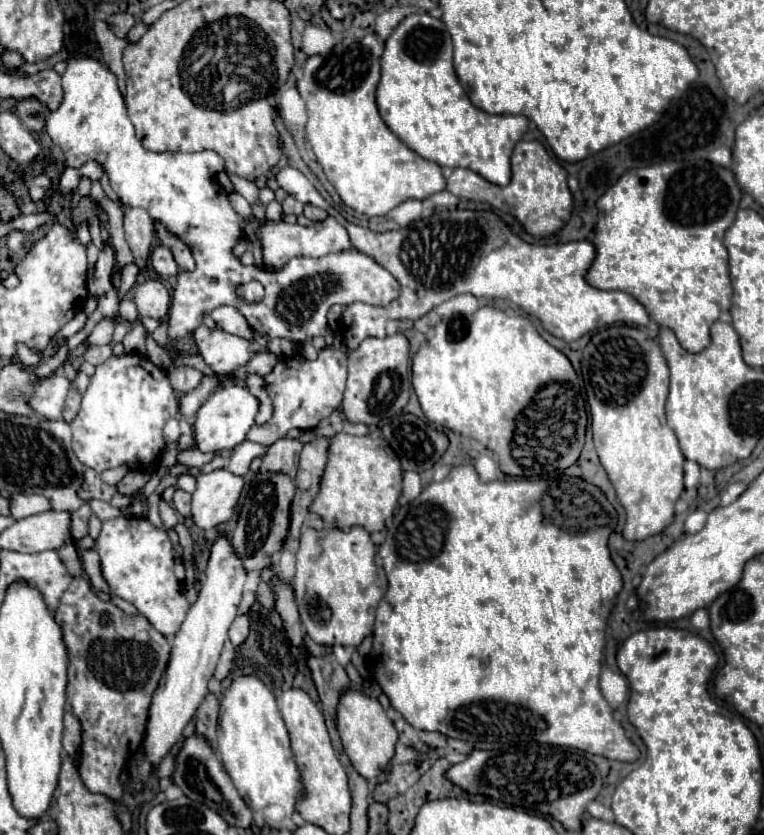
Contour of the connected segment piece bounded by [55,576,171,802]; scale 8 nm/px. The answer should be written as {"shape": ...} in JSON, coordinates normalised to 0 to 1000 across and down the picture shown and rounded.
{"shape":[[[109,690],[96,692],[93,702],[82,709],[77,728],[72,733],[72,743],[75,747],[80,747],[82,766],[90,781],[88,843],[93,846],[93,855],[106,865],[106,898],[101,910],[103,929],[116,949],[143,953],[145,958],[153,960],[161,953],[161,941],[156,937],[156,929],[166,910],[185,893],[198,834],[219,800],[221,778],[224,778],[221,766],[211,762],[190,738],[164,735],[151,723],[130,719]]]}

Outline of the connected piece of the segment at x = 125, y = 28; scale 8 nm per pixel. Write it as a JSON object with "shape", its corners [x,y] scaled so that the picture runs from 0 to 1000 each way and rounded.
{"shape":[[[156,14],[156,17],[143,19],[143,22],[140,22],[140,29],[143,29],[145,36],[151,38],[151,43],[161,46],[161,43],[166,43],[166,38],[171,36],[171,31],[177,29],[177,22],[174,22],[171,17],[166,17],[166,14]]]}

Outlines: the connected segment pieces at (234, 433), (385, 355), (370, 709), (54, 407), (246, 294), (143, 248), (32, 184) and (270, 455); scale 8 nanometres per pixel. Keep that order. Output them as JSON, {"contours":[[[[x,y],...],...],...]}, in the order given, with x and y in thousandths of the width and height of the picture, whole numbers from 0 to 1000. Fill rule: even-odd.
{"contours":[[[[295,457],[289,460],[260,489],[258,503],[253,510],[253,527],[255,539],[260,541],[287,541],[287,539],[302,539],[310,532],[315,532],[326,517],[326,513],[334,508],[339,481],[334,474],[326,472],[326,467],[313,457]]],[[[527,400],[504,405],[478,405],[467,419],[457,422],[457,450],[449,472],[454,484],[457,508],[496,508],[527,491],[538,472],[538,443],[535,443],[535,410]]],[[[454,824],[441,843],[441,874],[449,889],[449,898],[457,905],[462,920],[478,932],[488,934],[512,913],[517,903],[517,891],[520,891],[520,874],[514,865],[507,860],[501,846],[496,843],[493,836],[483,836],[475,826],[462,826]]],[[[72,446],[72,448],[62,450],[48,462],[48,469],[41,479],[43,491],[51,498],[80,501],[80,491],[82,491],[85,477],[88,477],[88,467],[90,467],[90,455],[80,446]]],[[[326,338],[323,340],[313,343],[310,352],[317,359],[326,359],[326,362],[336,362],[344,356],[332,354],[332,340],[334,338]]],[[[164,249],[164,285],[177,307],[179,319],[190,319],[198,292],[203,283],[203,271],[187,249]]],[[[54,208],[48,213],[35,213],[35,223],[38,223],[41,237],[48,242],[48,240],[54,240],[59,235],[59,228],[67,223],[67,216],[59,208]]],[[[365,525],[355,534],[347,537],[344,544],[344,560],[355,565],[373,565],[381,572],[386,572],[389,565],[389,553],[391,553],[391,541],[397,532],[384,525]]]]}

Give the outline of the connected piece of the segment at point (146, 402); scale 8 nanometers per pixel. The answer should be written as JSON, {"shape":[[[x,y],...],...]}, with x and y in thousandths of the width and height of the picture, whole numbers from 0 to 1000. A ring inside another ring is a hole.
{"shape":[[[182,424],[145,426],[140,434],[124,441],[116,465],[109,472],[106,491],[93,505],[96,541],[106,556],[111,556],[114,560],[122,560],[124,565],[135,565],[153,558],[198,560],[200,556],[205,556],[208,544],[216,539],[213,510],[221,501],[229,501],[232,496],[234,496],[234,477],[216,443],[203,438],[192,426],[182,426]]]}

